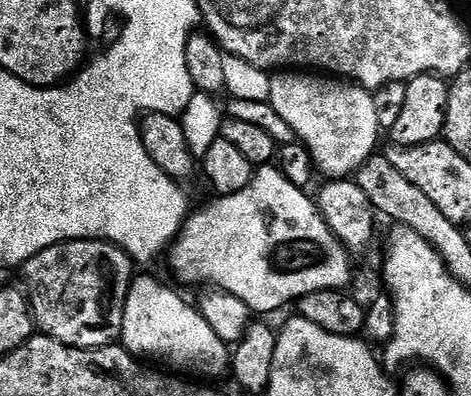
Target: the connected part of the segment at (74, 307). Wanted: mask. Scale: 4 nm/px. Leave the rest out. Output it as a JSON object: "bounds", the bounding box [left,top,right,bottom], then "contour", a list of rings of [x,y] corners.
{"bounds":[19,241,135,349],"contour":[[[64,241],[55,247],[47,247],[47,251],[39,251],[31,259],[27,259],[25,264],[20,266],[19,273],[25,276],[23,288],[28,296],[29,304],[33,311],[33,324],[44,336],[55,339],[64,345],[70,345],[76,349],[102,349],[104,345],[112,345],[120,338],[123,331],[124,304],[127,303],[129,285],[135,278],[135,262],[128,253],[125,253],[117,245],[112,245],[109,241]]]}

